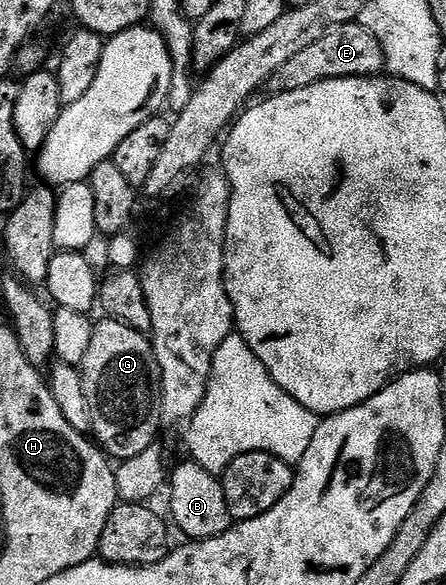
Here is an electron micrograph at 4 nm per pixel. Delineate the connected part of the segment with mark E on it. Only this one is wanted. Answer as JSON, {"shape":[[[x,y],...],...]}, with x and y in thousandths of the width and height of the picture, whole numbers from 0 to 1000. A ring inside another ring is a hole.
{"shape":[[[805,36],[783,41],[756,41],[720,68],[693,75],[666,96],[655,96],[641,109],[630,109],[596,140],[596,152],[608,161],[666,157],[666,150],[693,150],[693,144],[711,144],[720,137],[756,137],[800,130],[803,133],[836,133],[857,128],[863,120],[863,101],[854,75],[845,75],[845,62],[827,55]]]}

